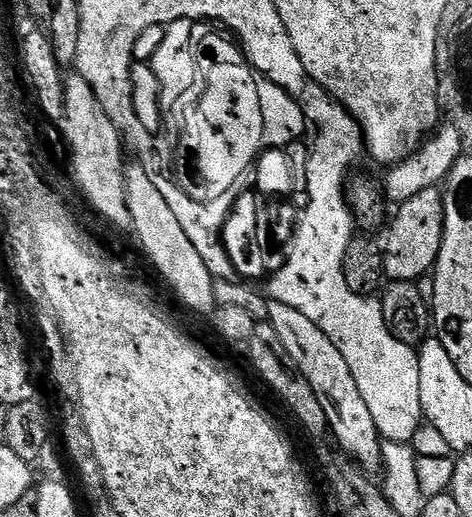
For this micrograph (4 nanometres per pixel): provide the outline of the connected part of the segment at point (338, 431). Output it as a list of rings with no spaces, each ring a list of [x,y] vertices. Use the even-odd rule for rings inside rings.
[[[271,300],[267,304],[266,321],[277,331],[281,344],[285,344],[285,352],[297,364],[299,374],[309,380],[313,392],[317,392],[317,400],[321,408],[325,408],[327,425],[331,434],[337,438],[340,446],[348,453],[347,456],[360,468],[369,474],[378,473],[383,465],[383,439],[376,428],[373,414],[366,407],[357,382],[345,361],[345,356],[338,351],[337,346],[309,316],[297,312],[297,308],[289,308],[289,304]]]

